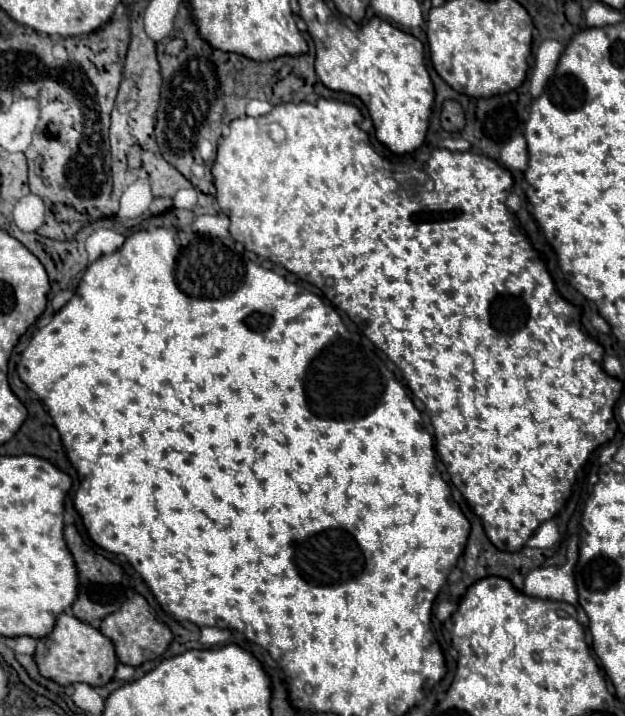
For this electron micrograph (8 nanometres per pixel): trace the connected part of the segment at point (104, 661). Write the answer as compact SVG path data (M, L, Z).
M60 614L54 630L38 640L34 662L40 670L40 674L48 680L54 680L56 684L68 686L76 682L84 682L90 686L104 686L112 680L112 674L116 670L116 654L112 642L100 634L100 630L92 628L86 622L80 622L72 614Z

